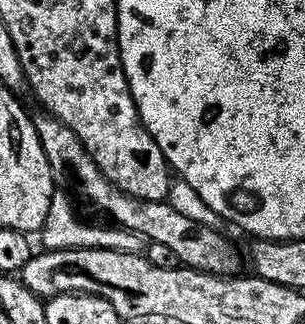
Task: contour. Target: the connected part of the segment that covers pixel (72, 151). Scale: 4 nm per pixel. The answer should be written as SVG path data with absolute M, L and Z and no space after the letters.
M37 112L32 115L33 127L37 130L39 140L43 144L43 152L47 156L47 164L53 169L54 179L61 180L66 178L67 181L73 182L73 186L94 206L97 210L102 210L109 219L112 220L122 230L132 230L133 233L141 235L142 239L149 242L158 242L164 244L167 248L171 248L171 252L175 252L178 263L190 270L206 270L208 274L232 275L241 266L241 258L237 255L237 250L220 234L220 229L211 226L200 226L195 220L187 220L187 216L182 216L180 212L175 212L175 208L171 208L168 200L164 202L156 202L155 200L147 200L141 202L135 196L131 196L127 192L123 192L115 184L111 184L111 180L107 180L103 176L103 172L95 164L95 160L85 150L85 145L79 140L79 136L75 136L75 132L71 132L71 128L67 124L63 124L53 114Z

